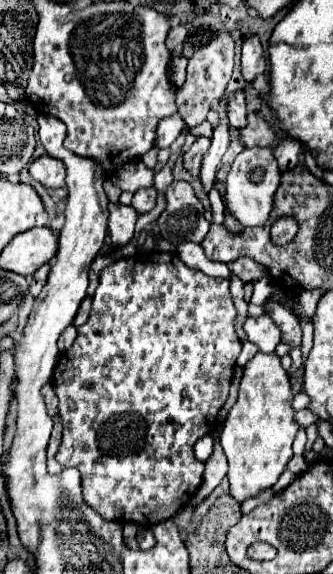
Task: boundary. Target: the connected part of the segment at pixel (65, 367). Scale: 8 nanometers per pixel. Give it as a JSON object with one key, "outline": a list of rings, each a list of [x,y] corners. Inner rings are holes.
{"outline":[[[164,251],[138,253],[134,257],[118,259],[116,263],[102,269],[100,283],[92,297],[90,317],[84,325],[78,327],[78,337],[74,345],[66,353],[62,353],[58,359],[58,365],[54,371],[54,389],[60,399],[58,411],[62,415],[62,425],[64,425],[64,435],[62,435],[58,453],[56,453],[56,461],[62,467],[80,469],[84,501],[92,509],[100,511],[100,515],[104,515],[106,519],[152,527],[156,523],[172,519],[180,509],[186,507],[186,503],[190,503],[192,495],[198,491],[202,483],[204,463],[196,459],[194,445],[200,437],[212,433],[212,429],[216,427],[216,417],[222,405],[226,403],[234,365],[242,349],[242,343],[234,331],[234,319],[236,319],[236,309],[230,297],[230,283],[226,279],[214,279],[214,277],[204,275],[198,269],[186,267],[176,253],[164,253]]]}

